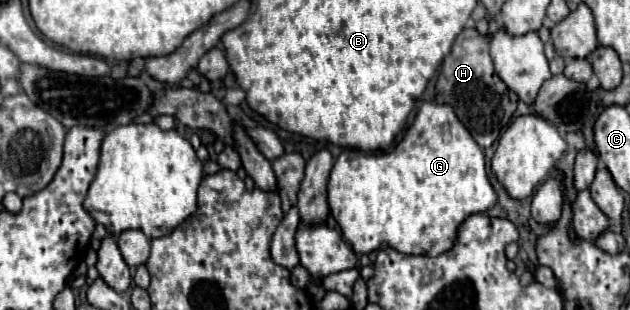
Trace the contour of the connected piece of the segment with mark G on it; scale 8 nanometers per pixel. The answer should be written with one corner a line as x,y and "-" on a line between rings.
428,101
420,105
414,123
392,151
364,153
358,149
344,149
332,167
327,193
330,213
356,253
370,253
380,245
390,245
404,255
436,257
452,247
456,231
468,215
484,213
496,205
496,193
486,175
482,149
458,121
452,107

